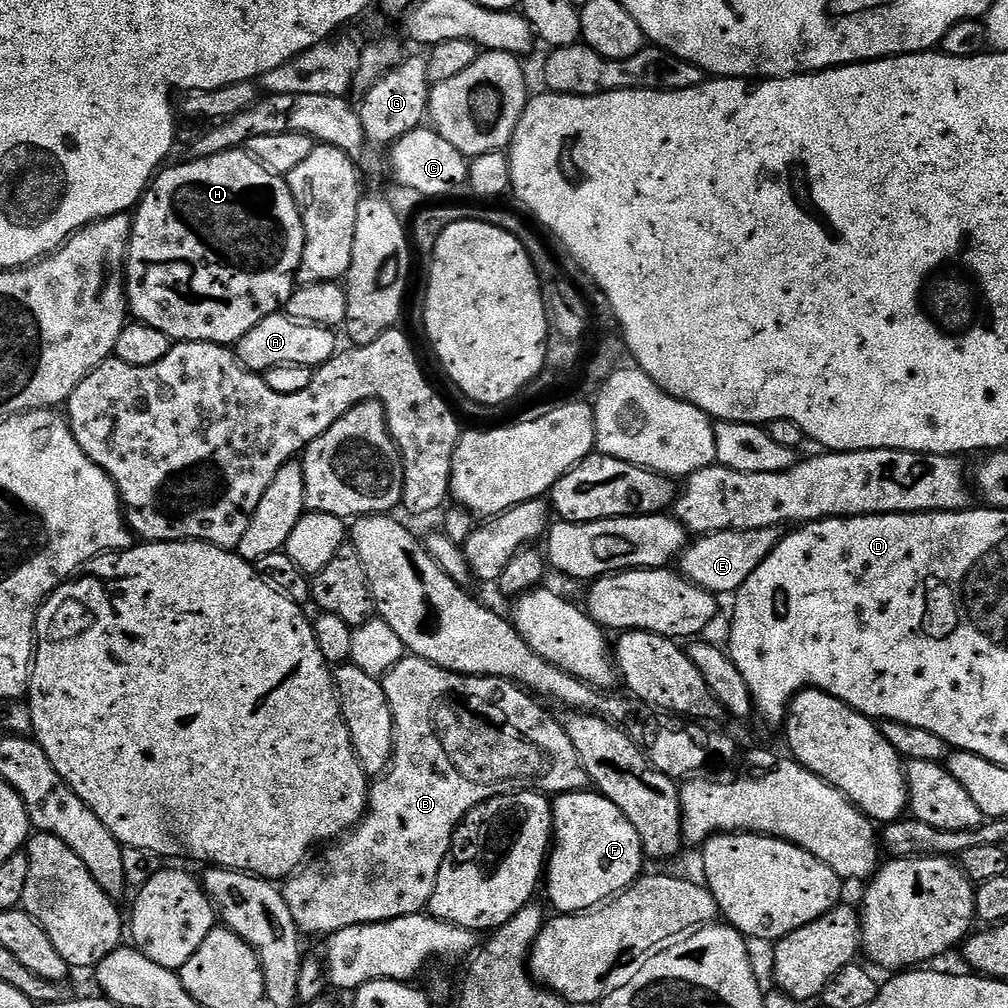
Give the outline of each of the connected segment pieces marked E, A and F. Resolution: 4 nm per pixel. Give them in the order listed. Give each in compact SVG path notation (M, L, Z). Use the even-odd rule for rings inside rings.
M759 528L758 530L742 530L741 532L709 532L693 539L688 547L678 557L678 571L699 588L706 589L713 594L729 592L735 594L766 562L766 558L779 542L782 532L780 528ZM680 564L680 565L679 565Z
M278 311L273 316L262 318L262 322L258 322L258 326L254 326L254 330L250 330L250 334L246 334L235 345L234 351L245 368L257 374L269 372L278 366L306 366L315 370L336 355L336 335L333 329L317 324L303 324L300 320L292 320L283 311Z
M562 792L552 800L552 843L546 861L548 900L560 914L586 912L625 892L645 871L638 830L600 792Z

